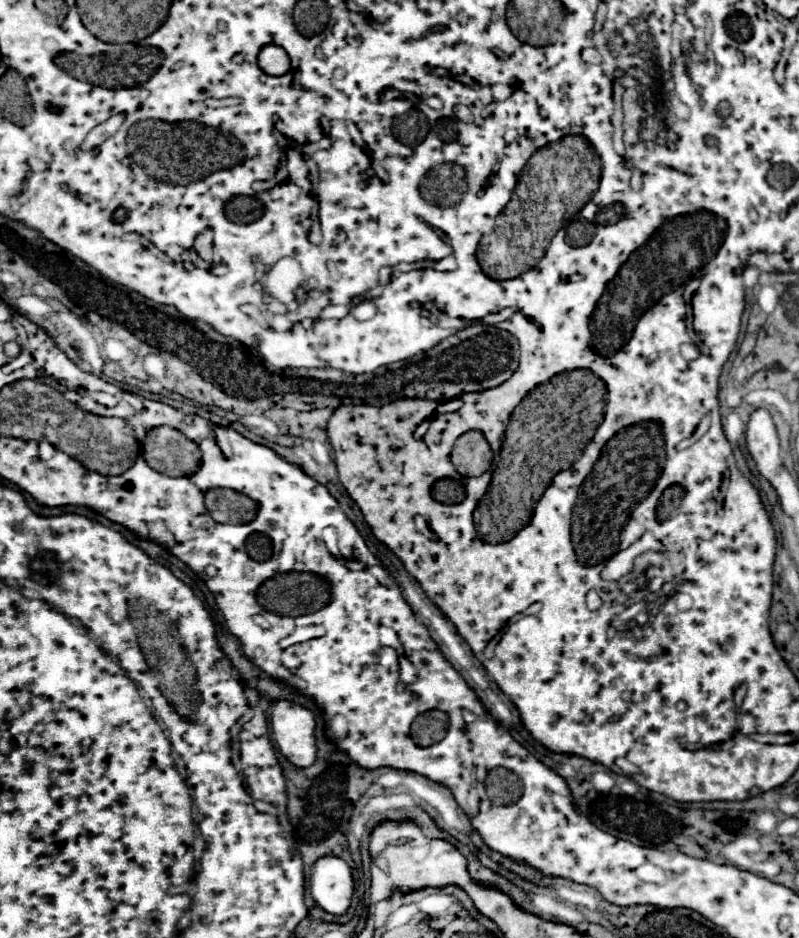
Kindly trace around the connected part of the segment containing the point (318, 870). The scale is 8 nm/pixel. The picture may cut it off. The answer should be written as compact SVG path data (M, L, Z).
M320 858L312 866L312 878L310 878L310 890L314 900L332 914L344 914L352 900L352 872L350 866L336 858Z

